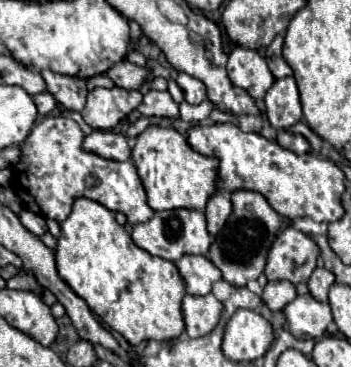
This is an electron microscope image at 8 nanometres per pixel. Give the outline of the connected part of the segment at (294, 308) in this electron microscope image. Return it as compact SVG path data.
M310 294L296 296L290 304L284 306L284 316L288 330L294 338L320 340L332 322L330 306L314 300Z

